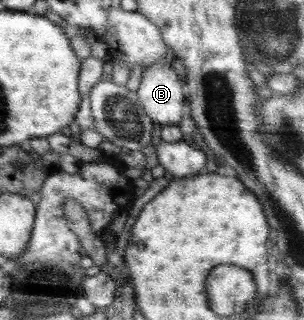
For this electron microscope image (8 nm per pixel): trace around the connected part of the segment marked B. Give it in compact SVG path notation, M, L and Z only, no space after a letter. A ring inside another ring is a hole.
M165 58L145 68L137 97L144 112L156 120L157 127L177 124L182 120L185 99L182 81Z

